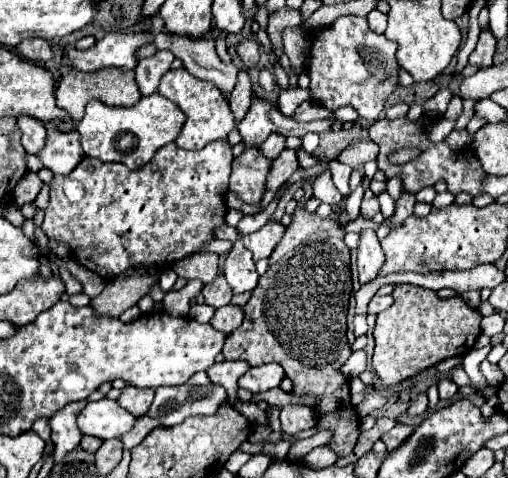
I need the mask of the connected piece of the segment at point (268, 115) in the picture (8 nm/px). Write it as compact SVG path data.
M253 100L247 116L239 124L239 132L243 136L245 146L259 148L271 132L279 132L285 136L299 136L303 138L307 132L329 132L333 120L313 120L313 122L297 122L293 118L283 116L269 104Z

